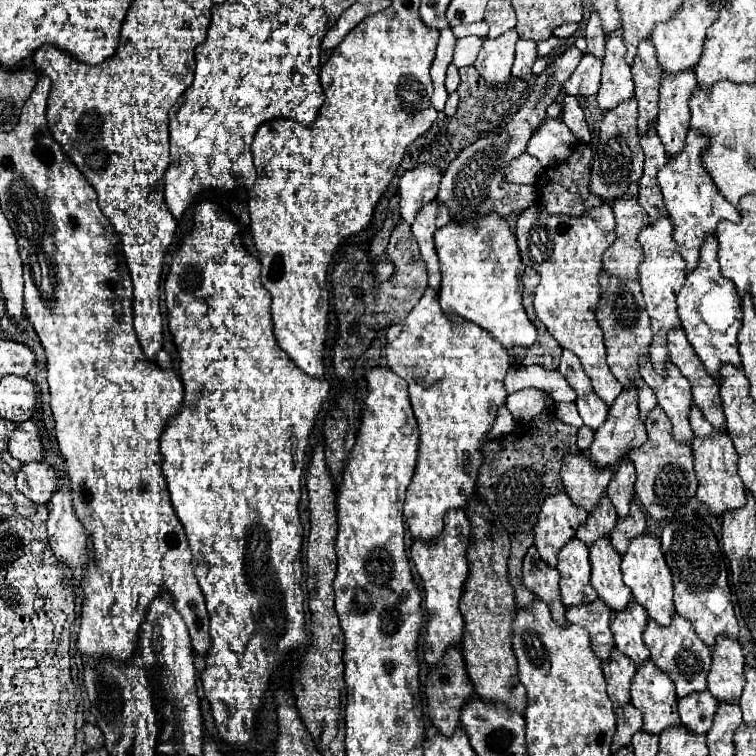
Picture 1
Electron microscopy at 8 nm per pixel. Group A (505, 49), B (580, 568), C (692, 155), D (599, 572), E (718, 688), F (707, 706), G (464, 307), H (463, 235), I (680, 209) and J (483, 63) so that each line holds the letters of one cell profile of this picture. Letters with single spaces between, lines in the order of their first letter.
A J
B
C I
D
E
F
G H

